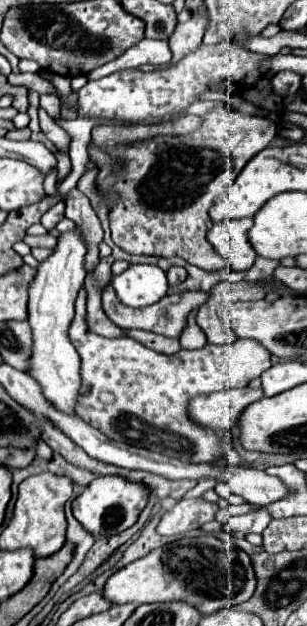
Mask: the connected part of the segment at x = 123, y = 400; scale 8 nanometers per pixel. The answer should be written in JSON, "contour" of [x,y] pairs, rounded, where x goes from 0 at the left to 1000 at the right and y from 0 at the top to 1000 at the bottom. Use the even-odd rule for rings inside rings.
{"contour":[[[277,463],[257,466],[251,482],[244,482],[244,511],[231,514],[225,534],[238,537],[244,556],[257,556],[257,569],[270,575],[264,601],[270,601],[270,617],[257,623],[257,665],[303,684],[329,687],[342,696],[362,703],[388,703],[407,709],[459,709],[459,716],[524,722],[557,732],[583,732],[596,738],[694,738],[700,732],[720,728],[720,700],[694,690],[674,690],[648,684],[642,677],[616,674],[603,668],[603,649],[609,642],[655,629],[687,629],[694,626],[746,621],[792,620],[805,617],[824,604],[844,604],[876,585],[883,585],[883,562],[857,556],[837,543],[818,540],[772,540],[759,550],[668,550],[648,559],[603,559],[590,556],[570,565],[524,565],[505,562],[479,553],[466,553],[446,543],[414,543],[414,540],[342,540],[309,530],[296,530],[283,518],[283,486],[277,486]],[[420,668],[453,668],[472,681],[479,690],[446,690],[420,681]]]}

